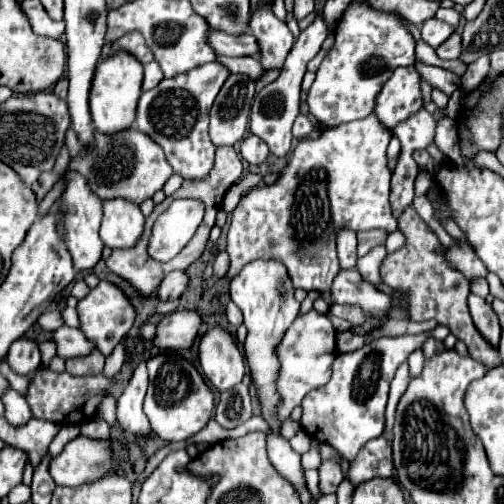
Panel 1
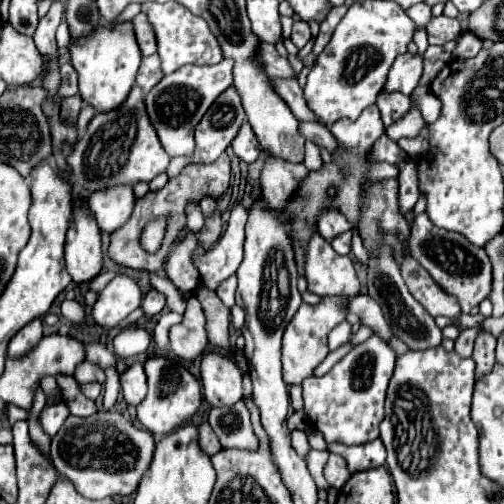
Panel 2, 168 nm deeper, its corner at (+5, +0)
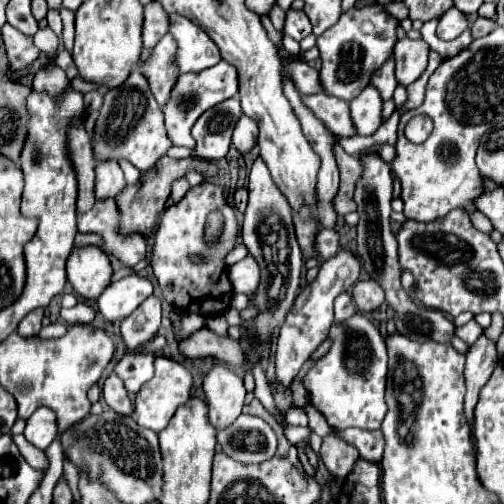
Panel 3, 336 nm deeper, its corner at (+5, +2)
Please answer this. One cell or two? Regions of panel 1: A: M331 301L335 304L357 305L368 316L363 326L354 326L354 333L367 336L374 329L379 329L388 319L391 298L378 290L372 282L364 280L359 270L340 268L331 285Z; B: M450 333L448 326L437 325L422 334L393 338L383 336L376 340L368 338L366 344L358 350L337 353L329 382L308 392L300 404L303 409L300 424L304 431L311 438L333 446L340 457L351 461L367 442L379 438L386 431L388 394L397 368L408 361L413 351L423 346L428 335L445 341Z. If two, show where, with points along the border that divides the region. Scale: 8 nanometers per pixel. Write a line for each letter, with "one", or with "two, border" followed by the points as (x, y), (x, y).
A: one
B: one

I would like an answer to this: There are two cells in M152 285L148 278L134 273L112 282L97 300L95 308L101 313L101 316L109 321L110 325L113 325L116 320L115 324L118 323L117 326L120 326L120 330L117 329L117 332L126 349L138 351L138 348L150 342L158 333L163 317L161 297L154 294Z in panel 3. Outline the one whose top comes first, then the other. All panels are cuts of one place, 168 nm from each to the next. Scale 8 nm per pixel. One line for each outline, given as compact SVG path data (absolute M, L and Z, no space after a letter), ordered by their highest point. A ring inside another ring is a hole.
M139 273L112 282L97 300L95 308L110 325L121 322L154 294L152 282Z
M153 294L142 302L137 311L118 322L120 330L117 329L117 332L125 348L138 351L138 348L154 339L162 317L161 297Z

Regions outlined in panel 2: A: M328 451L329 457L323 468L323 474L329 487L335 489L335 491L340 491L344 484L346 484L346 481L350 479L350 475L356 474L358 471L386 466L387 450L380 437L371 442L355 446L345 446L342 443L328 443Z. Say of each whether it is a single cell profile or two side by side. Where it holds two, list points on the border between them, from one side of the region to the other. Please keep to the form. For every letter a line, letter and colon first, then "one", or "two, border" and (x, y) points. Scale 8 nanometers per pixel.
A: two, border (329, 453), (333, 452), (339, 455), (345, 462), (350, 474)

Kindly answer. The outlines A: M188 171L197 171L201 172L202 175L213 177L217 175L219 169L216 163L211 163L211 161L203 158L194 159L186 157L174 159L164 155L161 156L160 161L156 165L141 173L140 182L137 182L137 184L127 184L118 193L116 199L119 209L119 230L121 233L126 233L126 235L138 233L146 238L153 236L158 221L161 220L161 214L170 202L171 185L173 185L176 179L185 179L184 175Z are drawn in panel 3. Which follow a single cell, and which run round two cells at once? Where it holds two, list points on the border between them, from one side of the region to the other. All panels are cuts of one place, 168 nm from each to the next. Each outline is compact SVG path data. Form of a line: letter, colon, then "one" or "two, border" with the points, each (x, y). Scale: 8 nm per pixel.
A: one

